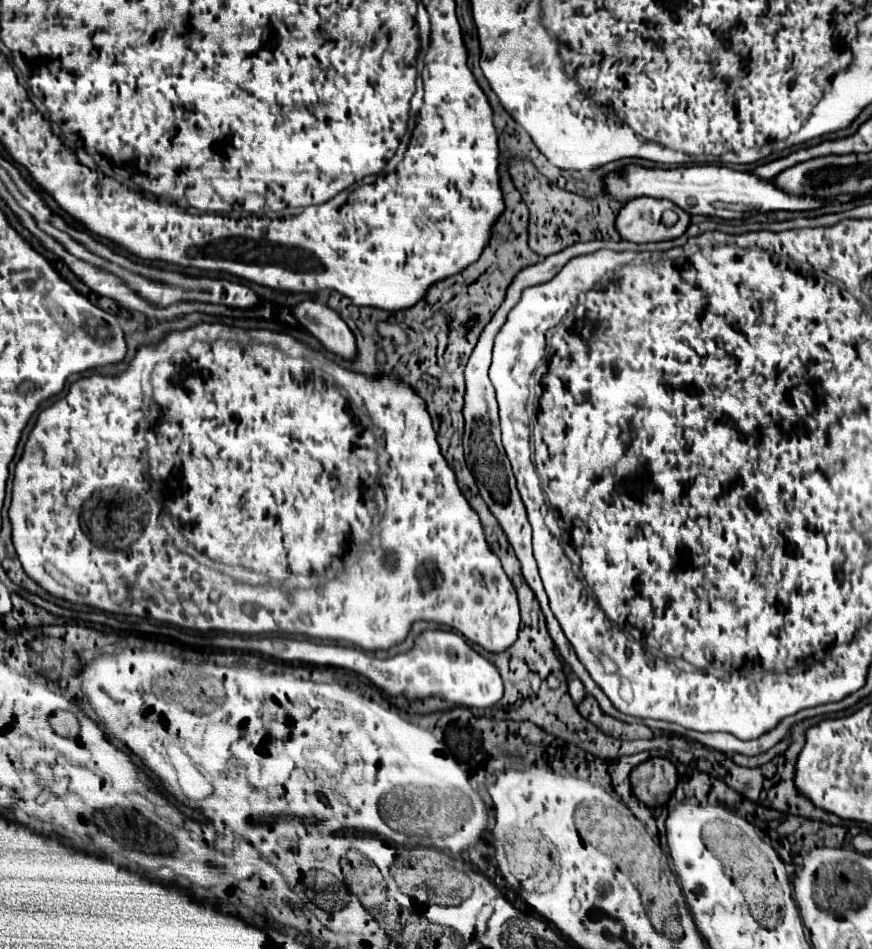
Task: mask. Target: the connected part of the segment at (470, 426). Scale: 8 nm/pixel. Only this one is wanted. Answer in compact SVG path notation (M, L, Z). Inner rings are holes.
M685 233L683 237L679 239L673 239L673 241L663 241L663 243L649 243L649 245L633 245L633 243L627 243L627 241L585 241L585 243L577 243L577 245L571 245L569 249L563 249L561 253L555 253L553 257L545 257L541 259L539 263L535 263L533 267L525 267L523 271L517 273L517 277L513 279L513 283L509 285L507 289L507 295L505 295L505 301L501 303L501 307L495 311L495 315L491 317L491 321L485 325L485 329L481 331L479 335L479 341L469 357L469 363L465 367L465 385L467 385L467 391L465 391L465 407L463 407L463 417L465 417L465 433L463 433L463 447L465 447L465 459L467 459L467 465L473 473L473 477L477 479L477 483L481 487L485 487L485 491L489 491L491 499L493 501L487 501L491 513L497 517L497 521L501 523L509 543L513 545L515 549L515 555L517 559L521 561L521 569L523 569L523 575L525 575L525 581L529 583L529 587L533 589L533 593L537 595L539 603L541 603L541 611L545 615L545 621L547 621L547 629L549 629L549 635L555 643L555 647L559 649L563 661L573 669L573 673L579 677L579 681L585 685L587 693L593 695L599 703L599 707L615 717L615 719L621 719L625 723L637 723L641 719L637 717L629 717L629 715L623 715L619 713L611 701L605 697L605 693L601 693L601 689L597 689L597 683L589 677L587 669L577 661L577 655L573 653L573 647L569 645L569 641L565 641L565 635L561 633L561 627L557 625L557 619L553 617L551 609L549 609L549 599L547 599L547 593L543 589L543 583L541 583L541 577L539 577L539 571L537 571L537 561L533 557L533 549L531 549L531 525L527 521L527 513L525 513L525 507L523 507L523 501L519 497L519 491L517 491L517 485L513 483L513 473L511 473L511 465L509 465L509 459L505 455L505 449L501 445L501 431L499 431L499 415L497 415L497 399L495 399L495 389L487 377L487 371L489 371L489 365L491 365L491 349L493 349L493 339L497 335L497 331L501 329L501 325L505 323L507 319L507 313L519 303L519 297L523 293L523 289L527 287L533 287L533 285L539 285L539 283L545 283L549 279L553 279L553 275L559 273L559 269L573 257L577 255L585 255L585 253L593 253L593 251L599 251L599 249L611 249L611 251L667 251L671 247L677 247L681 239L689 237L691 233Z

